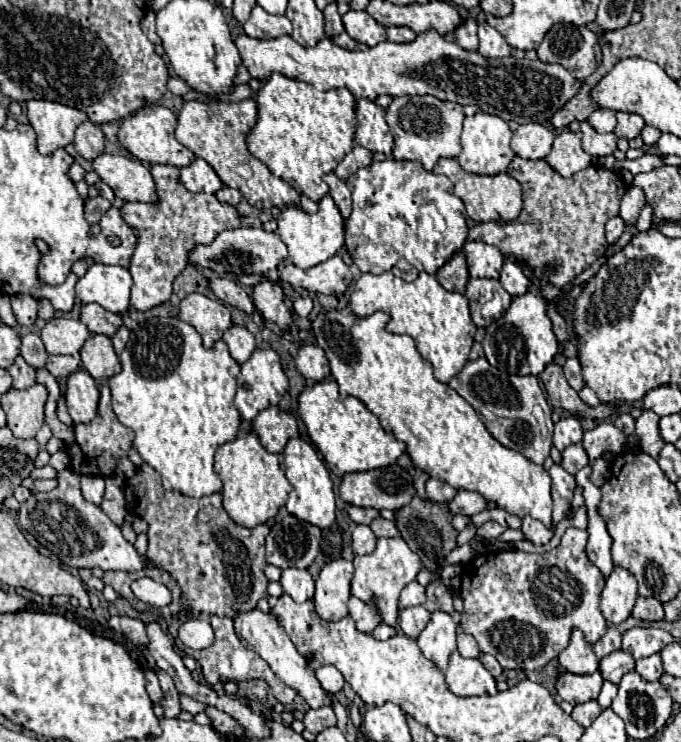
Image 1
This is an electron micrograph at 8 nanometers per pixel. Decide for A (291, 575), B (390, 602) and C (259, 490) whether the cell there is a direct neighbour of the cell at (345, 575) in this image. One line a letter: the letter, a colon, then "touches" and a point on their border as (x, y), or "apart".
A: touches (314, 589)
B: touches (351, 578)
C: apart

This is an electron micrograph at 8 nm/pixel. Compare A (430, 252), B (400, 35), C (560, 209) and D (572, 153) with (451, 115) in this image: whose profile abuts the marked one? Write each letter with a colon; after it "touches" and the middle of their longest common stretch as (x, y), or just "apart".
A: touches (412, 160)
B: apart
C: apart
D: apart

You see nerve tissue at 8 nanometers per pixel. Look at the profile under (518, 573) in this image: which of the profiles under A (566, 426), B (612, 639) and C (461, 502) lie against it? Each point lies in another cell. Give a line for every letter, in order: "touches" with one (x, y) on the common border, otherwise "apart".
A: apart
B: touches (602, 635)
C: apart

